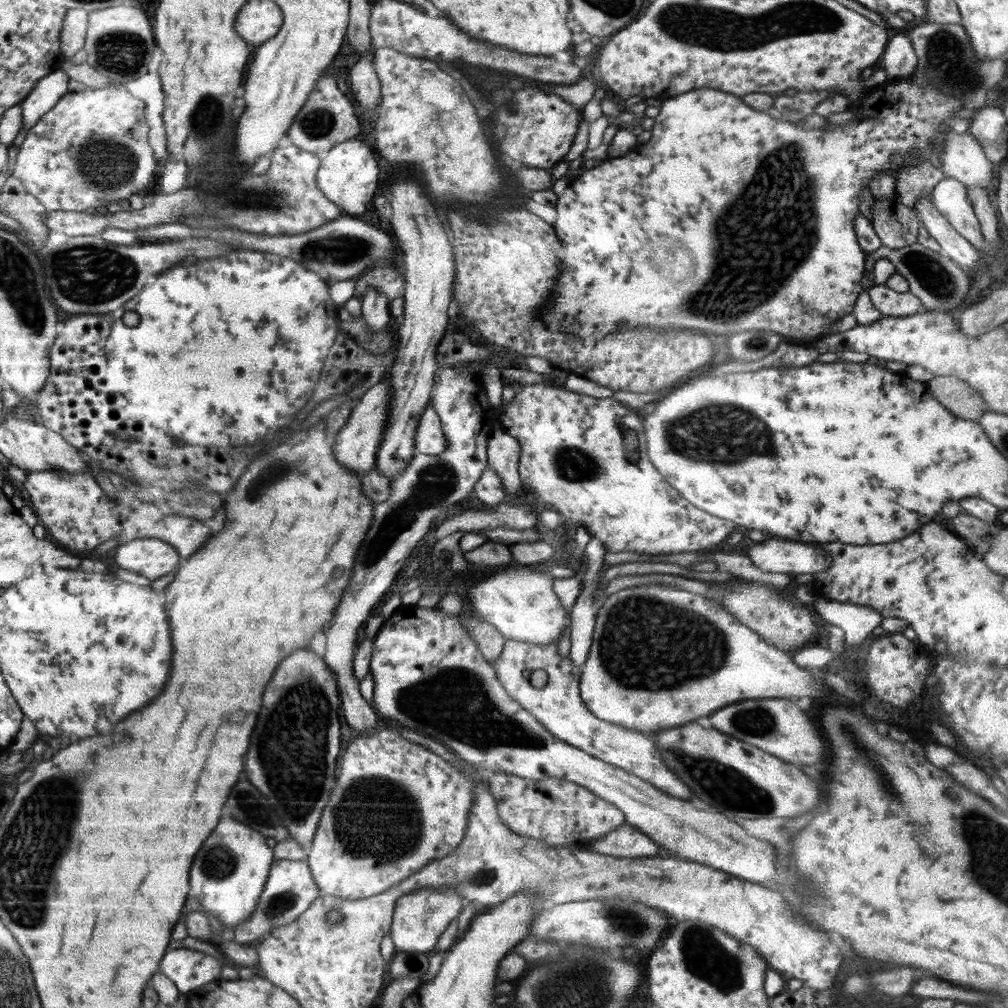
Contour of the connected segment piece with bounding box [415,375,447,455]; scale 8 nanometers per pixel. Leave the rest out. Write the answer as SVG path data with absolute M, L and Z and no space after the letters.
M435 376L435 383L431 388L431 395L427 407L422 412L415 434L415 450L423 455L437 455L444 452L447 445L441 420L433 409L433 396L435 395L439 378Z

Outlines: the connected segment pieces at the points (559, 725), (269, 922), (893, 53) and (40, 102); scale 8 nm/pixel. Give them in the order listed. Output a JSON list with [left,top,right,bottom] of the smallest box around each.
[[492,639,692,801],[234,859,320,944],[879,33,917,81],[20,69,70,130]]

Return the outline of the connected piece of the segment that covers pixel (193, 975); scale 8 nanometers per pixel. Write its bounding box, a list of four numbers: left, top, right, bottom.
[160,947,221,993]

